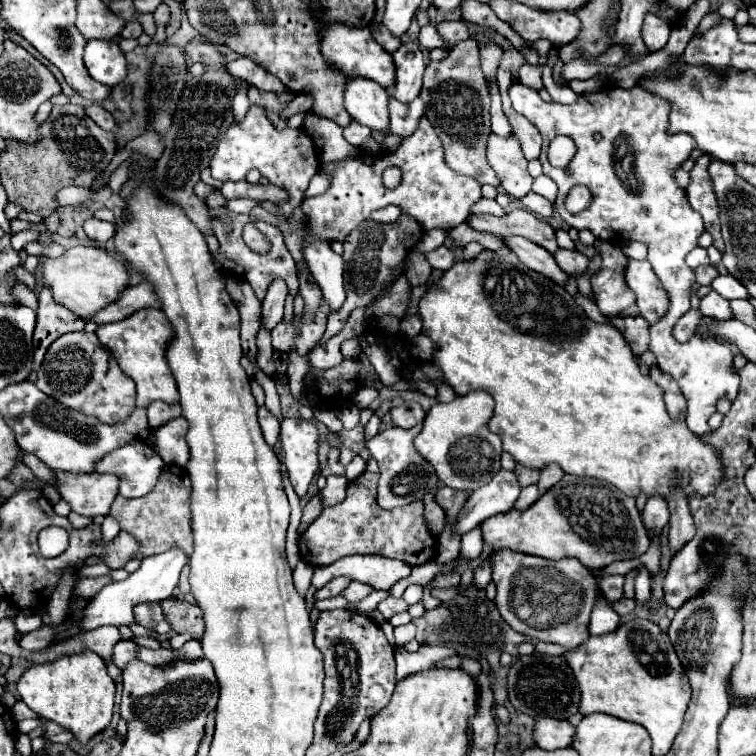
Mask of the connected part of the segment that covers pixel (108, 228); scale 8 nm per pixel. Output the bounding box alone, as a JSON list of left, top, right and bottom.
[83,218,117,244]

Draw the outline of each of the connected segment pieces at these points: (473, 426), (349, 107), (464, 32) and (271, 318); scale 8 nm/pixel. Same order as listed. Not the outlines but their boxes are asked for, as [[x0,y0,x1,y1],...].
[[415,390,501,492],[345,78,389,134],[437,20,469,44],[263,278,289,330]]

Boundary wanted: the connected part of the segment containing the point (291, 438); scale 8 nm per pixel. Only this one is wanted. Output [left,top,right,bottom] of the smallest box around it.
[281,418,319,498]

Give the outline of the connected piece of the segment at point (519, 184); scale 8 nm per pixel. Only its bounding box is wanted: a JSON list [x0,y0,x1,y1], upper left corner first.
[487,134,533,198]

